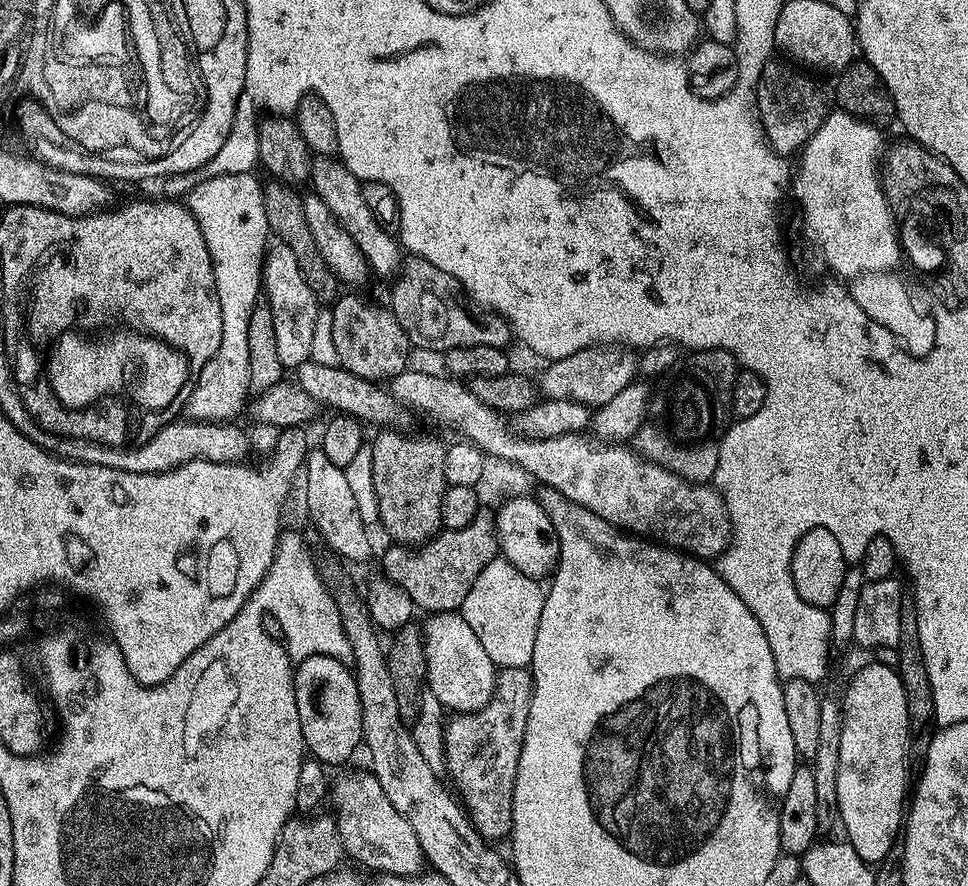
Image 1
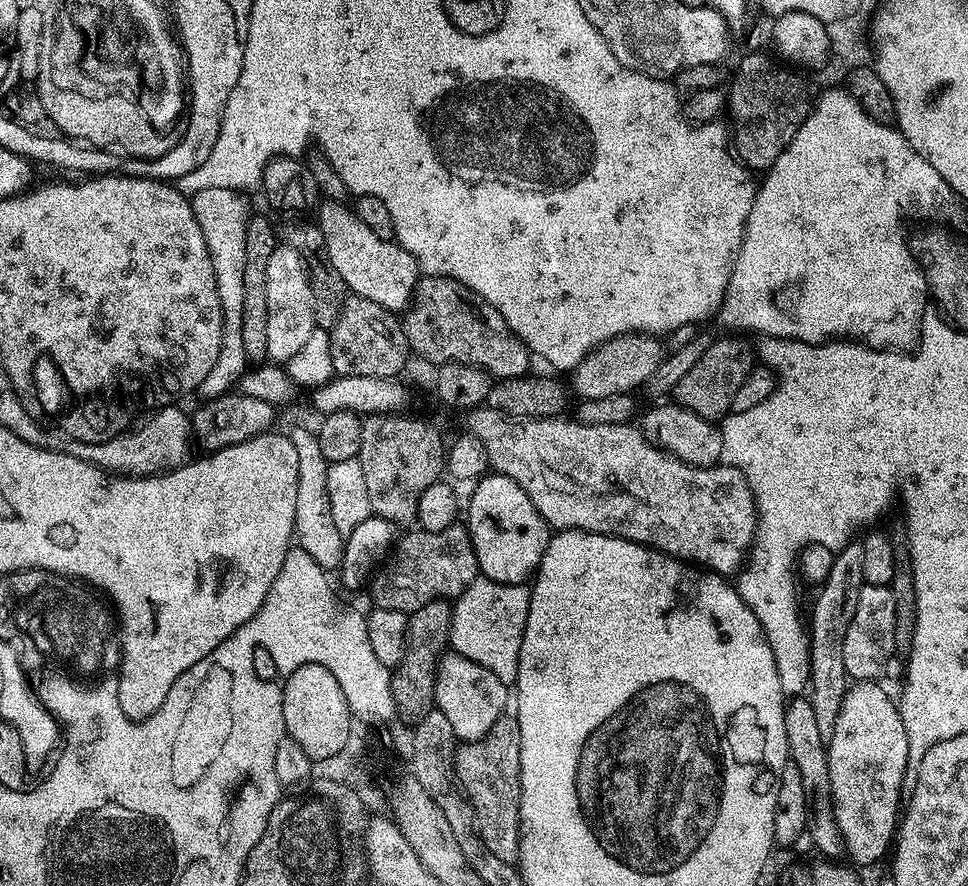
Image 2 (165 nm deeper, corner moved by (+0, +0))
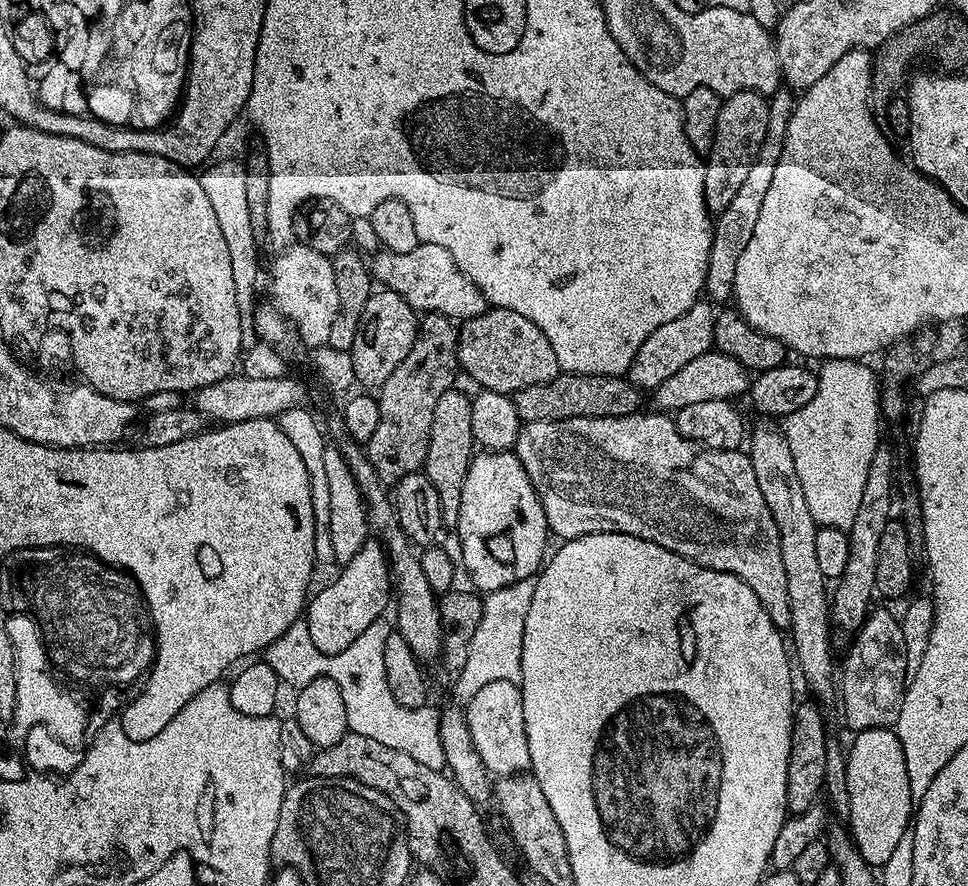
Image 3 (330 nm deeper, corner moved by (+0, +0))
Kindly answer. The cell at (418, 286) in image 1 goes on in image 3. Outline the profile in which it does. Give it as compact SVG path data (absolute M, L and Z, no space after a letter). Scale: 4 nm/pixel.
M489 307L482 314L459 325L456 337L456 359L463 375L465 372L474 383L480 384L476 386L490 392L515 394L526 386L538 386L538 382L550 382L555 376L561 375L558 358L554 355L554 349L550 347L546 334L542 334L542 330L534 326L530 318L522 318L522 314L514 314L514 310L505 308Z

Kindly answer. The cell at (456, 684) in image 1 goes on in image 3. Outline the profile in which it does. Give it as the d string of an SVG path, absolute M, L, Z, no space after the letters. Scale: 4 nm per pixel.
M489 682L463 705L463 709L470 738L474 738L474 748L478 750L478 756L482 758L489 774L499 778L524 774L531 769L519 684Z

